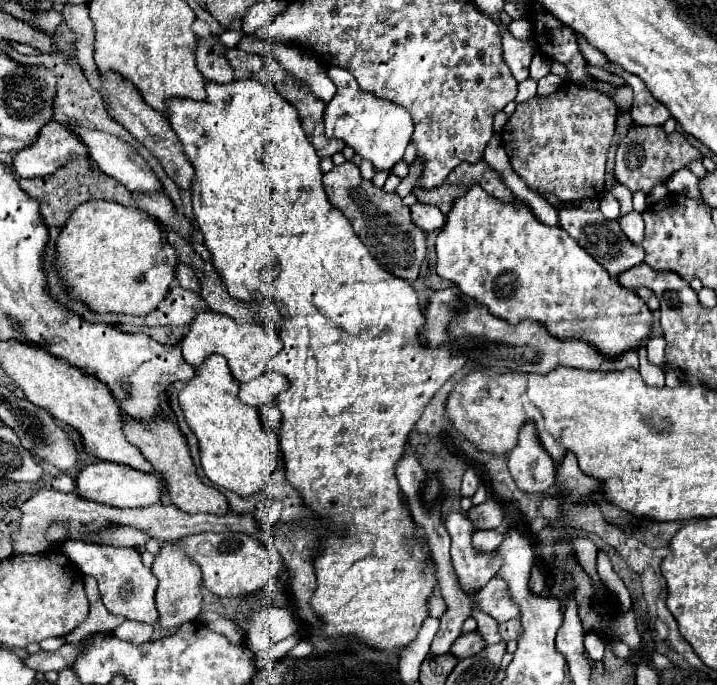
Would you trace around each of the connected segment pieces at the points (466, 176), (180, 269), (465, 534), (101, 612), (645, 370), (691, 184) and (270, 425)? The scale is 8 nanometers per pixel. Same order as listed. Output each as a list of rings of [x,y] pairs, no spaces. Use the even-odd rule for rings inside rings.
[[[478,160],[476,164],[460,164],[456,172],[448,176],[448,180],[440,184],[440,188],[432,188],[432,192],[416,192],[416,188],[412,192],[420,202],[434,204],[444,214],[448,214],[454,200],[464,196],[472,188],[472,184],[478,184],[482,190],[486,190],[502,202],[516,202],[512,190],[506,188],[500,174],[494,168],[490,168],[486,160]]]
[[[178,262],[174,272],[176,272],[176,280],[180,282],[182,288],[190,288],[192,292],[200,292],[200,282],[196,280],[196,274],[192,272],[192,268],[188,268],[186,264]]]
[[[450,512],[444,520],[444,526],[452,538],[452,564],[460,586],[464,592],[478,592],[488,580],[500,570],[500,560],[496,554],[482,554],[472,544],[472,534],[476,532],[474,522],[462,512]]]
[[[86,576],[86,578],[84,578],[84,586],[86,586],[88,600],[90,600],[90,614],[88,614],[88,618],[86,618],[72,634],[66,636],[66,642],[84,640],[86,636],[90,636],[90,634],[94,634],[94,632],[114,632],[114,630],[124,622],[122,616],[110,614],[110,612],[106,610],[106,606],[102,604],[100,592],[98,592],[98,584],[96,584],[94,578]]]
[[[640,348],[638,350],[638,356],[640,356],[640,368],[638,368],[638,372],[642,374],[644,382],[648,386],[662,388],[664,386],[664,372],[662,372],[662,368],[658,368],[658,366],[654,366],[654,364],[650,364],[646,360],[646,348]]]
[[[682,168],[680,172],[676,172],[676,176],[672,176],[672,180],[668,180],[666,188],[668,188],[668,192],[684,194],[684,196],[690,196],[690,198],[700,198],[698,178],[688,168]]]
[[[270,400],[270,402],[264,404],[262,408],[258,408],[258,414],[260,414],[264,426],[266,426],[270,432],[276,432],[276,430],[278,430],[282,414],[280,414],[280,410],[278,410],[278,402],[276,402],[276,400]]]

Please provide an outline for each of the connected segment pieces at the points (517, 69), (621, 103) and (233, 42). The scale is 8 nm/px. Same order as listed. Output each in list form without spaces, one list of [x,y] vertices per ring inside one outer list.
[[[510,32],[502,34],[502,44],[504,44],[504,60],[508,64],[508,68],[512,70],[514,78],[518,82],[528,78],[528,66],[532,56],[536,54],[536,40],[528,38],[528,40],[516,40],[512,38]]]
[[[620,86],[620,88],[616,88],[616,94],[612,96],[612,100],[618,104],[620,110],[630,108],[630,104],[632,104],[632,88],[630,88],[630,86]]]
[[[225,30],[219,39],[227,48],[236,47],[240,39],[244,36],[243,31]]]

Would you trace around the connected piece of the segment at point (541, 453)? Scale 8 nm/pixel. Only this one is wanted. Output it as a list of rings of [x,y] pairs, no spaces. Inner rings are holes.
[[[526,424],[518,436],[518,446],[508,456],[508,468],[522,492],[544,494],[554,484],[556,468],[550,454],[540,446],[536,430]]]

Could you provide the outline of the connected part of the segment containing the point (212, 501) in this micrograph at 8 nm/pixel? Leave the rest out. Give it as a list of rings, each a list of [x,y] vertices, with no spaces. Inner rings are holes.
[[[124,418],[124,434],[128,438],[130,444],[136,444],[140,448],[140,452],[146,456],[146,460],[154,466],[154,470],[164,478],[166,490],[168,490],[168,498],[174,506],[178,506],[180,510],[188,512],[188,514],[198,514],[198,512],[208,512],[208,514],[228,514],[228,500],[226,496],[212,488],[206,486],[198,474],[196,474],[196,466],[192,462],[190,450],[188,450],[188,442],[184,438],[184,434],[180,432],[178,426],[174,426],[168,418],[158,418],[154,420],[150,426],[142,426],[136,424],[134,418]]]

